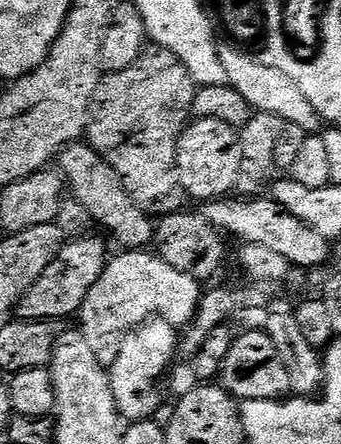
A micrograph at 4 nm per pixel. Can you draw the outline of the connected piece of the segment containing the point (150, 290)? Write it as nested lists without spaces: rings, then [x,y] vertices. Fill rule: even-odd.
[[[126,250],[118,253],[122,254],[116,255],[115,258],[113,255],[107,261],[105,268],[102,269],[100,280],[96,280],[96,284],[92,284],[92,292],[88,292],[80,311],[80,319],[82,318],[81,336],[88,344],[88,348],[92,350],[92,356],[96,356],[96,360],[103,364],[113,362],[122,339],[135,326],[143,326],[153,318],[166,322],[175,328],[189,326],[194,320],[194,313],[197,312],[198,304],[202,301],[204,293],[203,287],[198,287],[201,286],[199,279],[188,276],[184,272],[176,272],[176,268],[172,268],[172,264],[159,258],[157,253],[143,252],[142,250]]]

